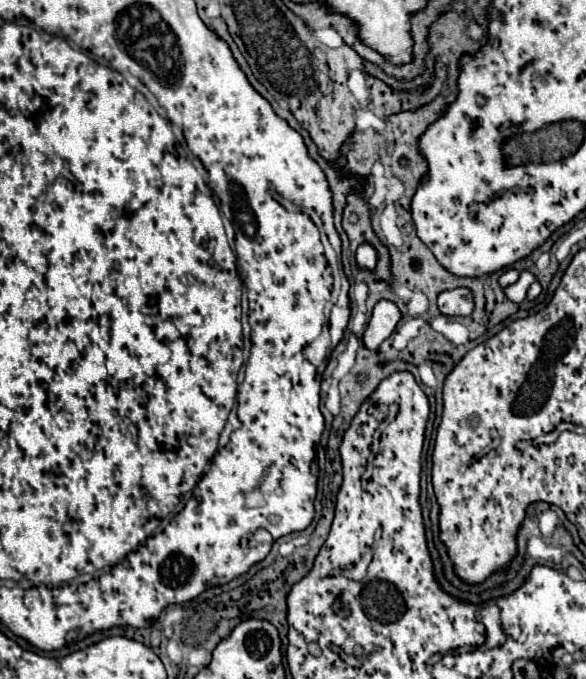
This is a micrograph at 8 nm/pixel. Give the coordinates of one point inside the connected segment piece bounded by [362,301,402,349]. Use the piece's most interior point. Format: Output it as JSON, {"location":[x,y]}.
{"location":[385,316]}

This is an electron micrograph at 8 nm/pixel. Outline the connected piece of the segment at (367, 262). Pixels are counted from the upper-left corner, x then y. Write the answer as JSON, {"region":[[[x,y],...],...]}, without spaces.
{"region":[[[368,243],[360,245],[358,251],[356,251],[356,261],[364,269],[374,269],[374,265],[376,265],[376,251],[374,251],[374,247],[368,245]]]}

